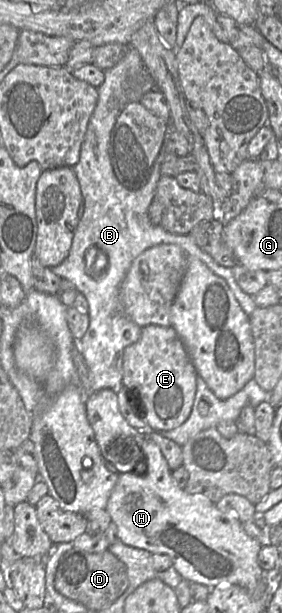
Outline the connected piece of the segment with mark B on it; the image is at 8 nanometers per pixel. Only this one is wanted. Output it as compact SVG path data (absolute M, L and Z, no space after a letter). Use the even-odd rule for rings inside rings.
M129 47L123 58L115 66L103 70L104 81L97 87L98 101L87 125L87 130L80 149L79 161L72 167L79 182L82 195L82 201L79 207L78 225L67 258L64 259L61 264L50 268L50 270L60 278L72 282L77 292L82 293L88 302L87 314L89 316L89 327L81 339L75 339L75 348L83 356L88 366L90 390L92 391L112 389L117 393L119 388L125 387L122 384L123 351L127 346L135 343L140 338L142 328L122 313L119 304L119 290L133 260L144 250L159 244L178 245L187 254L187 257L198 258L215 275L222 277L227 282L236 300L248 316L257 308L253 296L242 291L236 283L232 269L217 264L210 255L197 246L190 234L173 234L163 229L159 224L153 224L151 222L148 209L154 199L157 183L162 177L160 166L165 160L165 150L161 149L147 183L140 189L130 190L124 187L118 181L113 171L108 154L108 145L111 129L116 122L116 118L128 104L124 93L124 83L130 76L136 74L143 68L145 67L141 56L134 48ZM89 253L93 253L94 255L91 260L95 257L96 259L94 259L92 266L87 267L86 257L90 257L88 256Z

